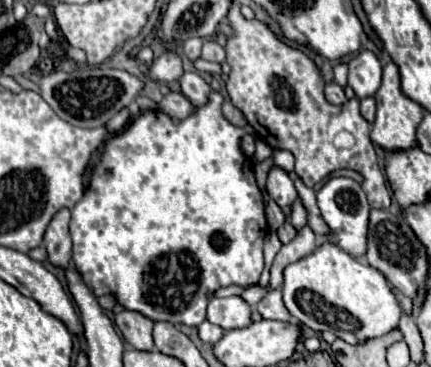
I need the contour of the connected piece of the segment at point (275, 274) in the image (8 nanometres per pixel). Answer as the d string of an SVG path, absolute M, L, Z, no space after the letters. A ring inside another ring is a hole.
M305 225L303 229L297 231L295 239L291 243L283 245L281 251L277 253L277 257L273 261L273 267L271 267L271 289L275 289L275 287L281 285L281 277L283 277L285 265L289 265L293 261L299 261L301 257L313 253L315 247L317 247L317 237L309 229L309 225Z

